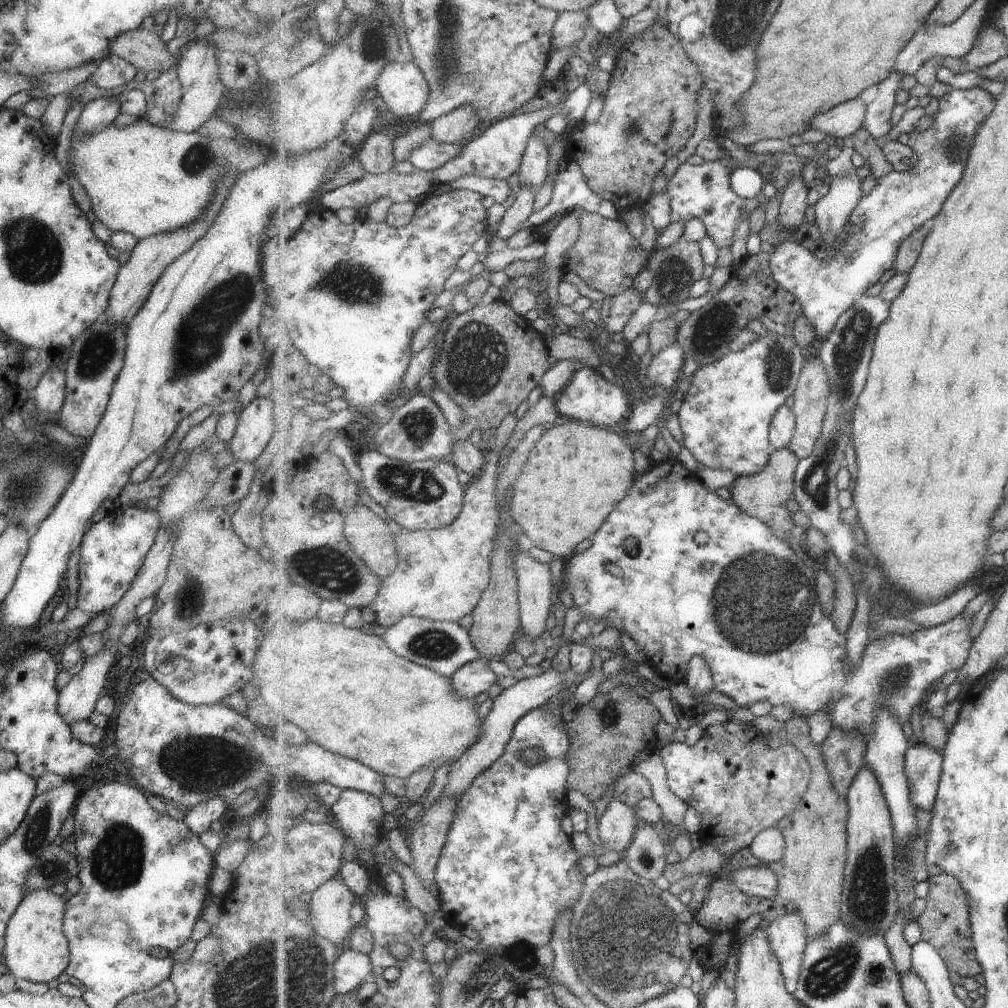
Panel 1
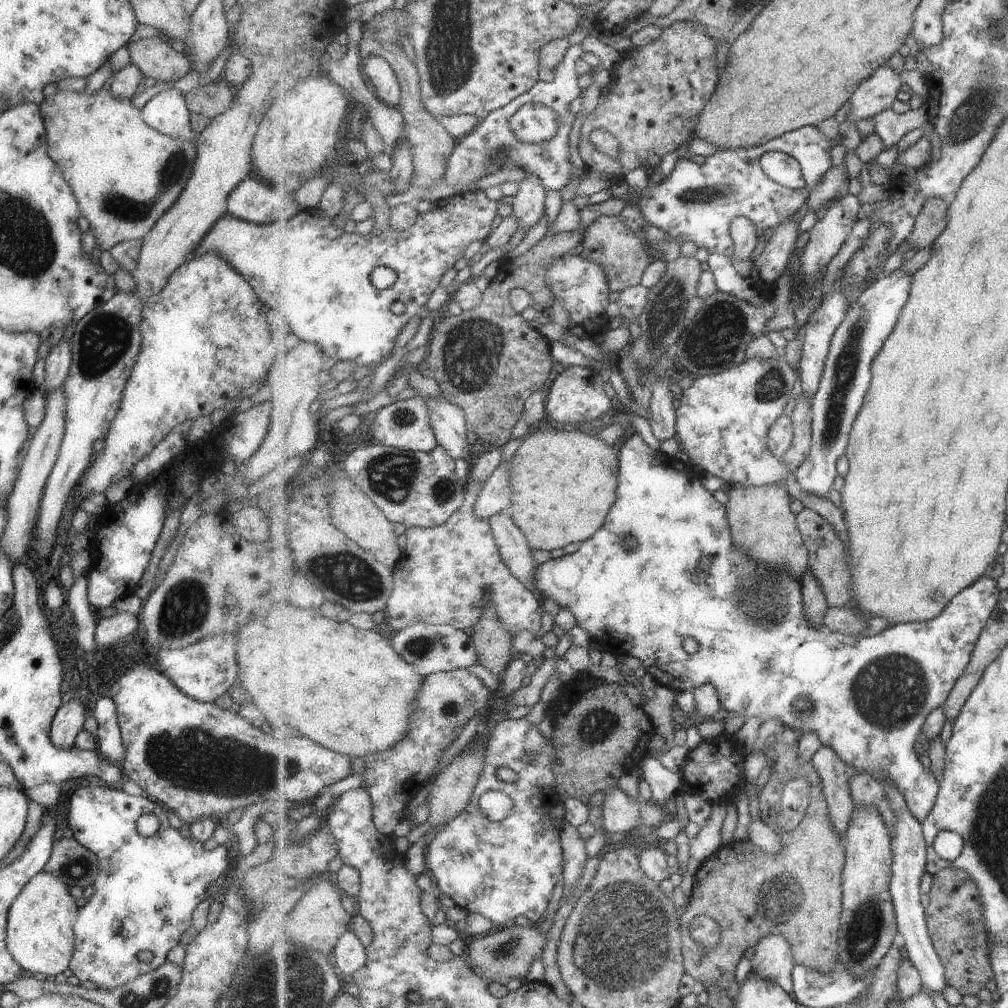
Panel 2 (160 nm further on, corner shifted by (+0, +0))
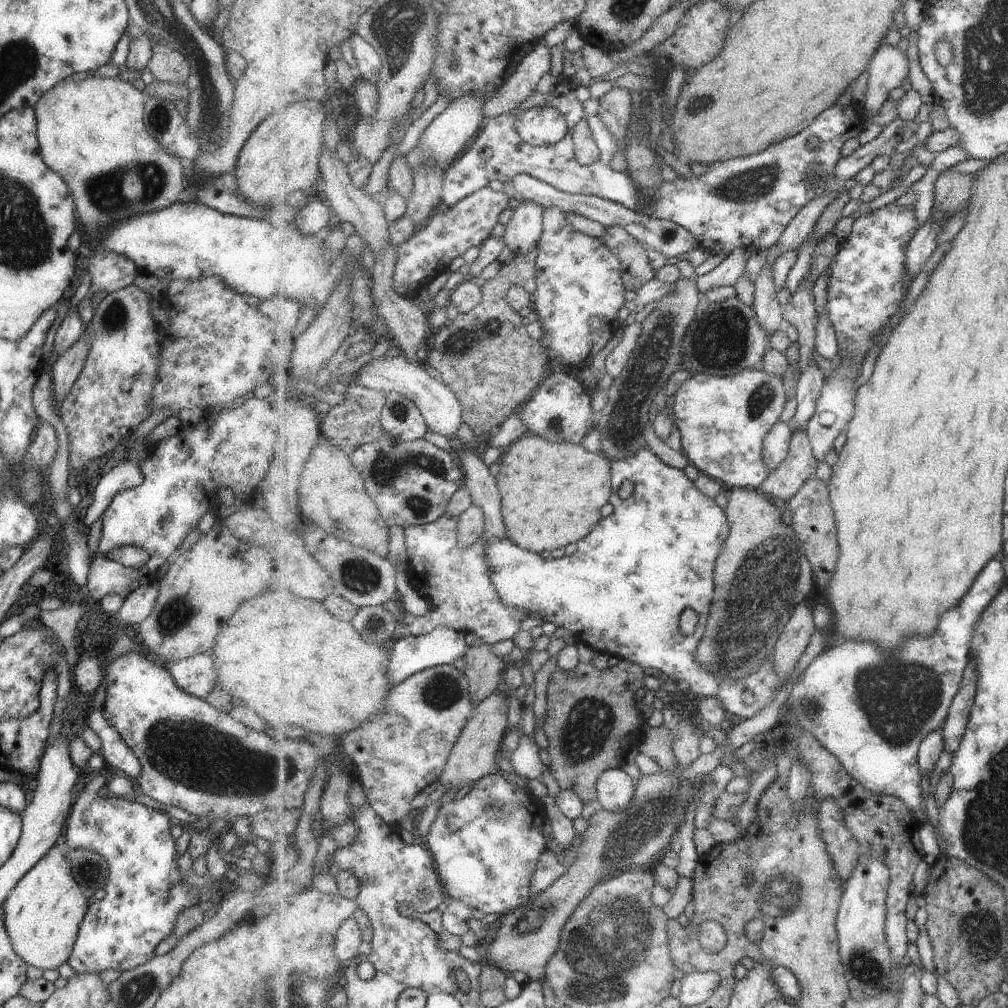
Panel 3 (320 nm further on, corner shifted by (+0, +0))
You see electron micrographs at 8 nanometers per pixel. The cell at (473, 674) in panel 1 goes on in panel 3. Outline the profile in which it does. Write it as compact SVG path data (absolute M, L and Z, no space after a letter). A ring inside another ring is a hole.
M437 666L416 673L411 679L395 685L390 694L387 712L383 716L375 716L369 724L349 732L340 738L341 751L352 759L357 772L357 778L366 793L367 803L373 806L378 816L385 820L392 829L399 828L401 822L409 816L411 802L417 794L421 794L427 786L440 781L446 771L448 761L462 733L476 712L471 684L464 672L459 672L455 666Z

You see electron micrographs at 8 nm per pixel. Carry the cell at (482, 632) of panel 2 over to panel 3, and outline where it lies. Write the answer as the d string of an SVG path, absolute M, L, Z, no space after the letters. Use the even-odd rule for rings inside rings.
M482 641L479 645L470 646L465 662L464 673L469 678L475 704L484 702L503 687L506 658L493 654L488 643Z

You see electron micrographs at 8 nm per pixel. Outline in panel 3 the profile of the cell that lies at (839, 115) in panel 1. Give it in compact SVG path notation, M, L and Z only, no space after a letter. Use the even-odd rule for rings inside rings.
M883 43L868 68L865 111L871 116L883 109L889 92L901 88L910 79L911 66L897 46Z

